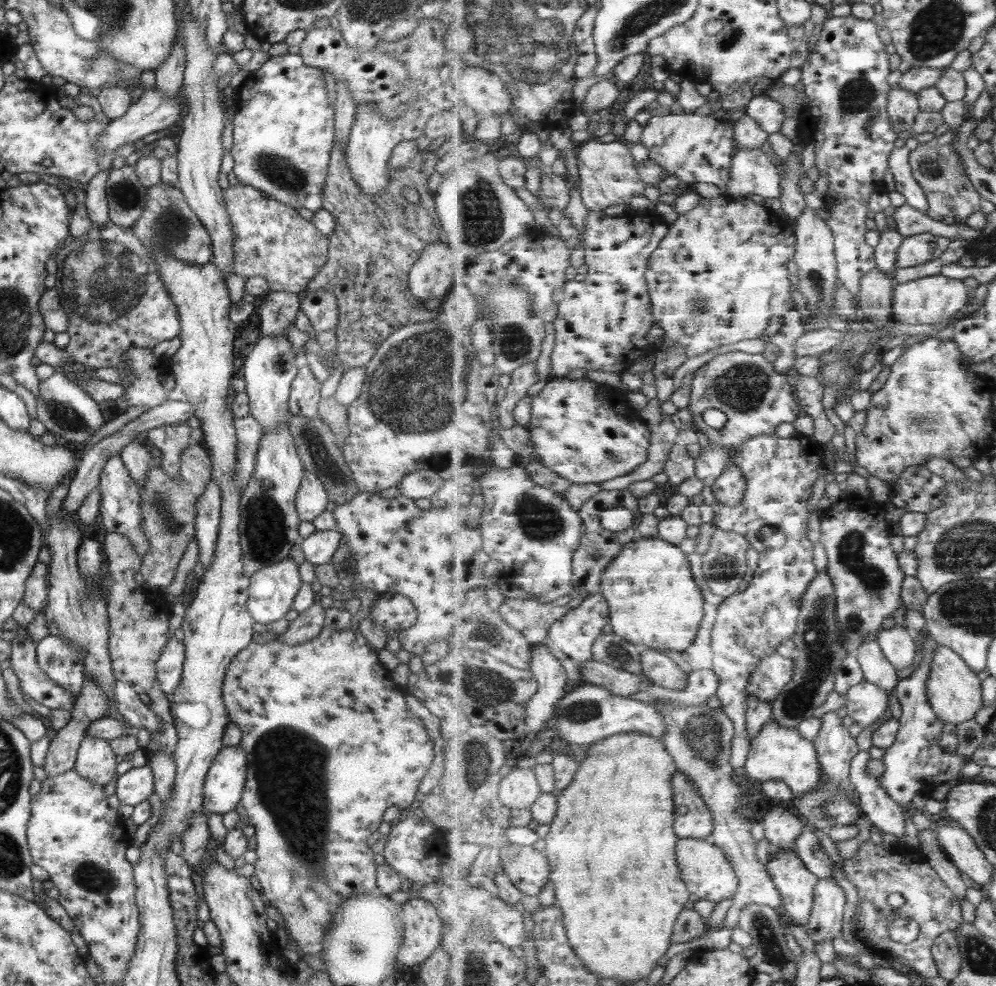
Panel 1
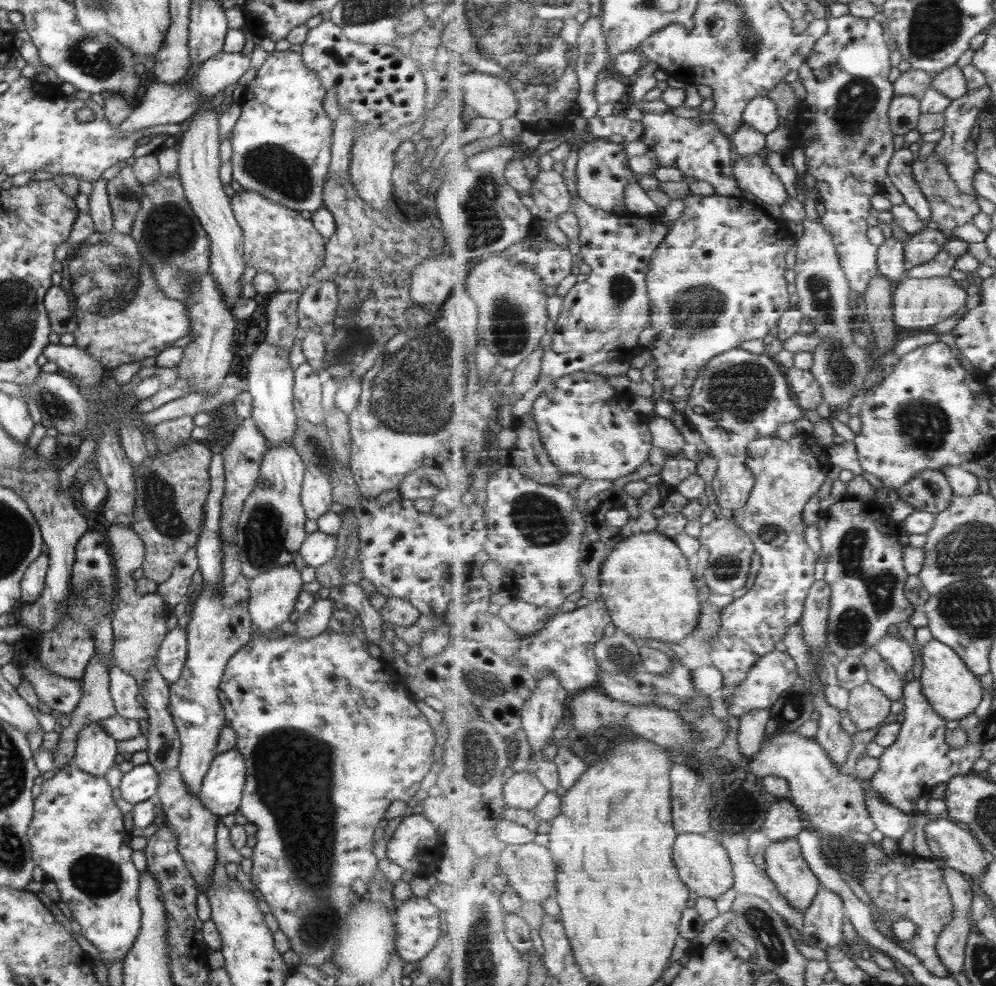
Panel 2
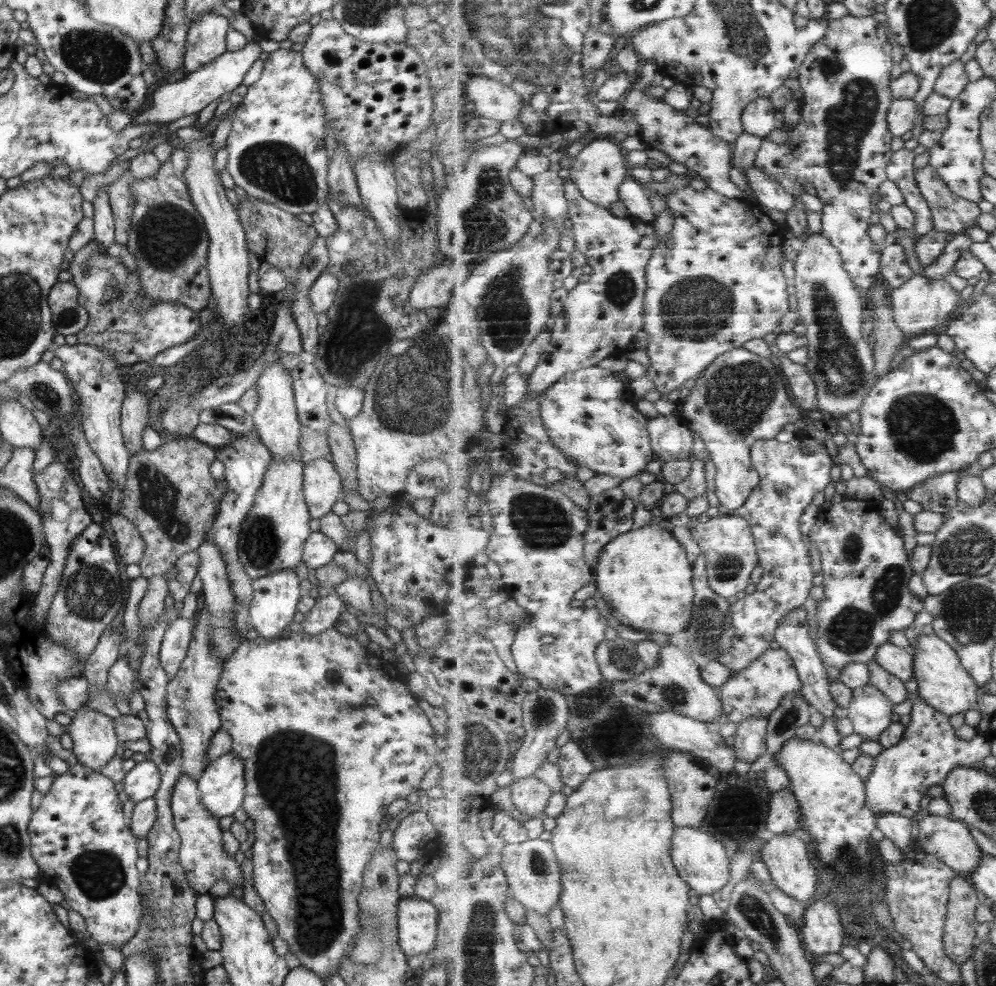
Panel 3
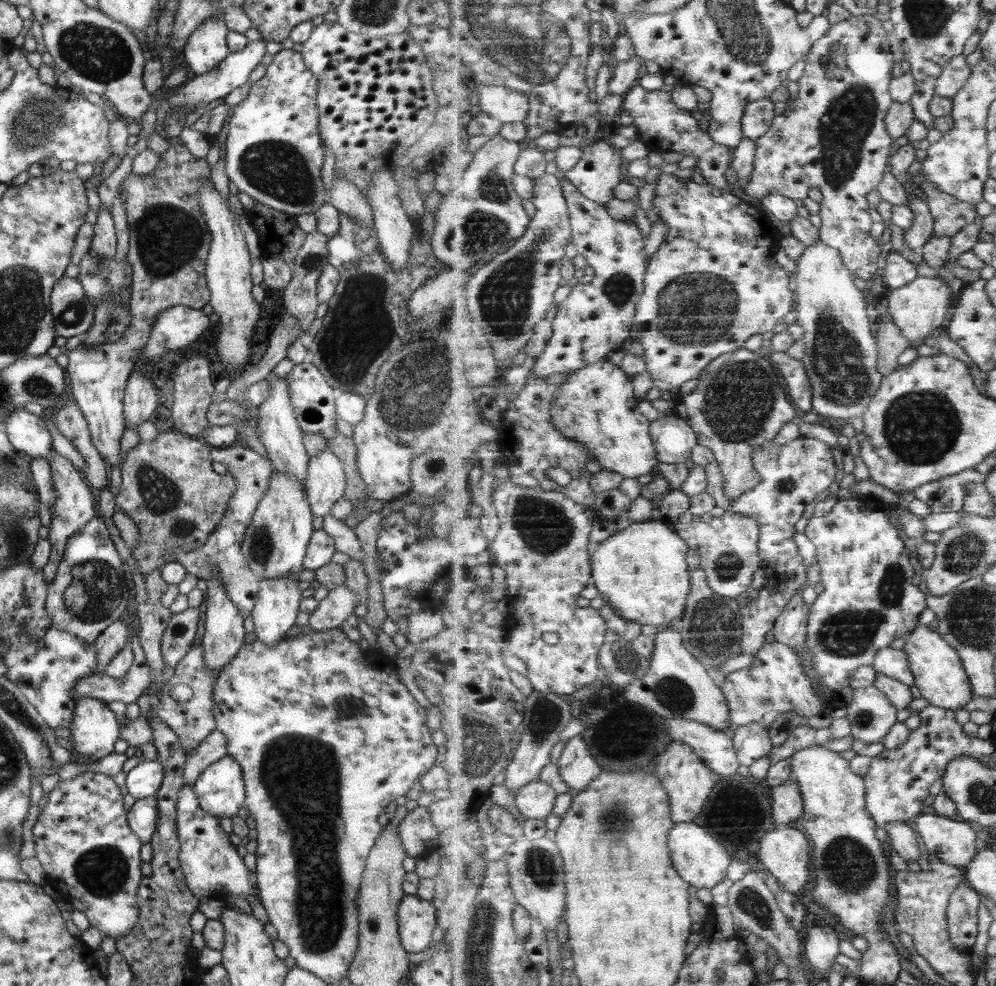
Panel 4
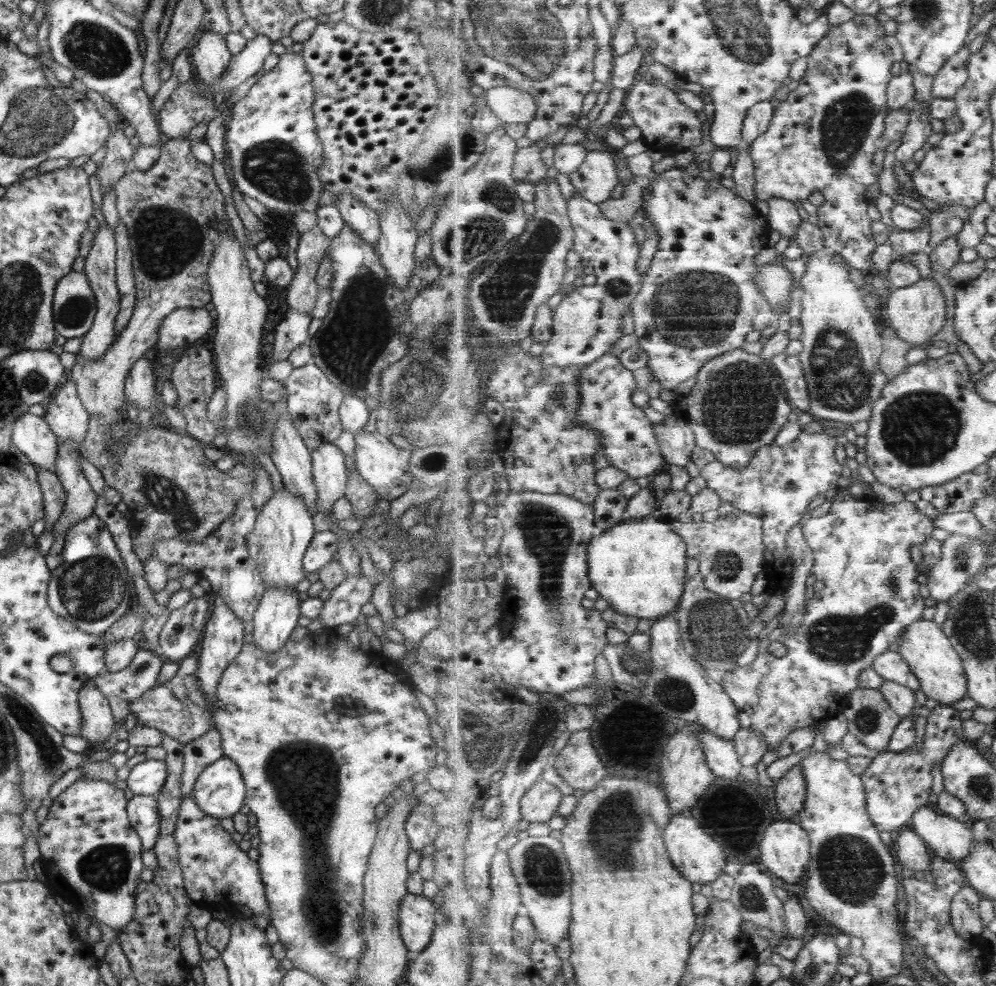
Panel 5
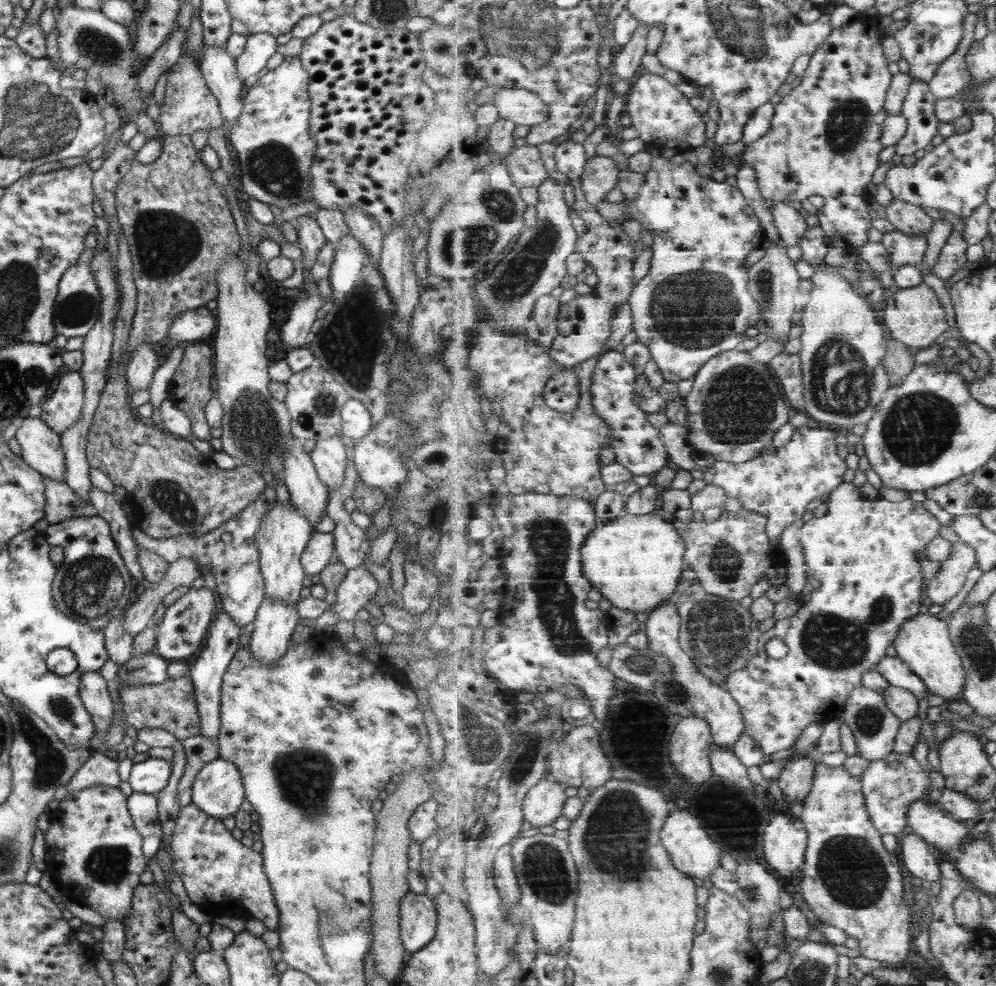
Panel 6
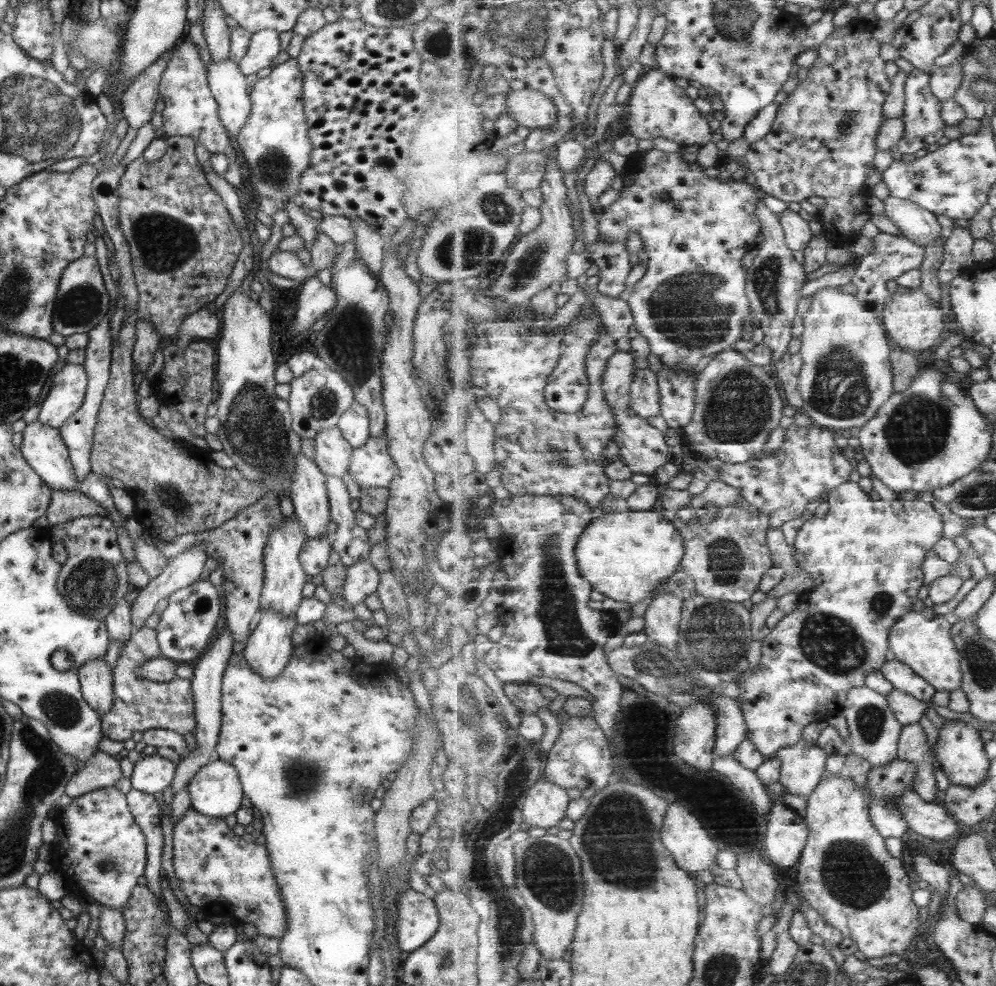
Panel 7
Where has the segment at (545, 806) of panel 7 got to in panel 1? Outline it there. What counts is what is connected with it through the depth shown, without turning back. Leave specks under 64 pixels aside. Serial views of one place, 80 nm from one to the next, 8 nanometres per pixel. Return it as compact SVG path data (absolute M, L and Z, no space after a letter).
M530 762L520 763L502 778L500 801L509 809L530 809L543 794Z

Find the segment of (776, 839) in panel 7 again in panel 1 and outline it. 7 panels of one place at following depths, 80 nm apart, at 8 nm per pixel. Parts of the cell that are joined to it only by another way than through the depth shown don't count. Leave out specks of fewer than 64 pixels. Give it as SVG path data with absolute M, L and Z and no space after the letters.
M794 848L771 855L767 866L781 893L785 920L790 917L795 924L807 926L814 910L818 876L806 867Z

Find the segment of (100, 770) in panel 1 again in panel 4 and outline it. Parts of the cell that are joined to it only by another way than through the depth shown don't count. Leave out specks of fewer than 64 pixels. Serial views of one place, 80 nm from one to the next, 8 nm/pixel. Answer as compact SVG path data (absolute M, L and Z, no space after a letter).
M78 698L70 720L74 754L99 760L113 752L118 738L117 718L97 698Z

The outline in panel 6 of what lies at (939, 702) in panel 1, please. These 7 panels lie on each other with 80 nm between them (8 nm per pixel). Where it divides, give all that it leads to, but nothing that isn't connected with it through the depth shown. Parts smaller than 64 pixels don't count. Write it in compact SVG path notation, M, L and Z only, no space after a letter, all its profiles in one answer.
M919 613L903 623L894 648L897 656L909 665L911 670L925 681L930 694L943 699L958 698L966 686L966 671L962 666L962 657L955 649L955 643L950 637L950 628L945 619L931 613Z

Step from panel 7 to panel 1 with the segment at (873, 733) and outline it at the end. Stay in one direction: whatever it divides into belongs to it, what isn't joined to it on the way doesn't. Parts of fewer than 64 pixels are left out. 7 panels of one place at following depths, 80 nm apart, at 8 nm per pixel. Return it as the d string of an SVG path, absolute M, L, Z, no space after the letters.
M867 680L852 686L845 698L848 715L864 727L875 724L889 708L888 692Z

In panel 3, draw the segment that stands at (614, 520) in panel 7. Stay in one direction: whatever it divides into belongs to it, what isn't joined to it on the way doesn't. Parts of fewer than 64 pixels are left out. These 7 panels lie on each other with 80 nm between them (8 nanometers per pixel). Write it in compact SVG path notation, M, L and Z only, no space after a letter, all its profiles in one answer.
M655 522L653 525L645 526L643 529L631 530L611 541L611 544L603 549L603 553L601 553L599 561L597 564L595 564L595 574L596 577L594 577L594 583L597 590L600 592L606 603L610 606L610 611L623 624L630 626L631 628L636 628L641 632L661 632L661 634L671 636L683 634L683 632L689 628L694 613L694 568L692 567L692 564L689 564L689 560L687 560L687 552L685 552L685 548L683 548L683 544L681 544L677 538L674 538L671 532L667 531L667 529L663 529L663 527L661 527L661 525L659 525L657 522Z

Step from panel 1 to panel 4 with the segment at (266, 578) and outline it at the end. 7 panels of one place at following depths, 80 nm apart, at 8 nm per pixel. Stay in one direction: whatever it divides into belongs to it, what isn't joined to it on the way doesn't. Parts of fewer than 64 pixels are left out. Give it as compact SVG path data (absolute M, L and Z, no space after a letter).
M291 578L261 579L255 605L250 610L254 633L266 645L272 645L283 638L295 625L298 606L302 600L298 581Z

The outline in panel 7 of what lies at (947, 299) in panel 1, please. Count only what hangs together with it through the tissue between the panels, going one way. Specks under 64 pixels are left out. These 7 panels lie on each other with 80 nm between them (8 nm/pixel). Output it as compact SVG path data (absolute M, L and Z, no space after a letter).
M922 287L903 293L898 290L891 293L886 300L881 322L895 345L919 355L932 350L939 344L938 340L945 328L943 312L939 304L936 304Z

